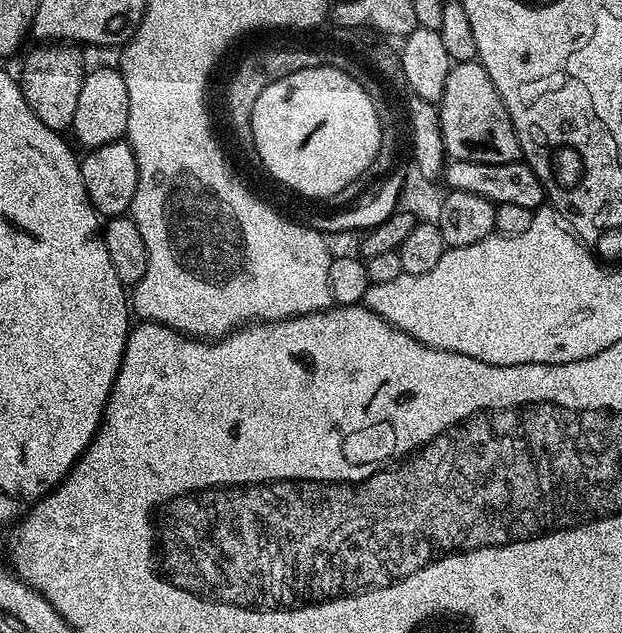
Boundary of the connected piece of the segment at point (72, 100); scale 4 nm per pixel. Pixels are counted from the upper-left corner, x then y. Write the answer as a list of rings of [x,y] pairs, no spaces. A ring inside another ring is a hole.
[[[38,44],[26,58],[20,73],[22,95],[34,115],[48,128],[66,132],[74,125],[80,84],[86,79],[87,67],[82,67],[83,51],[74,44]]]

